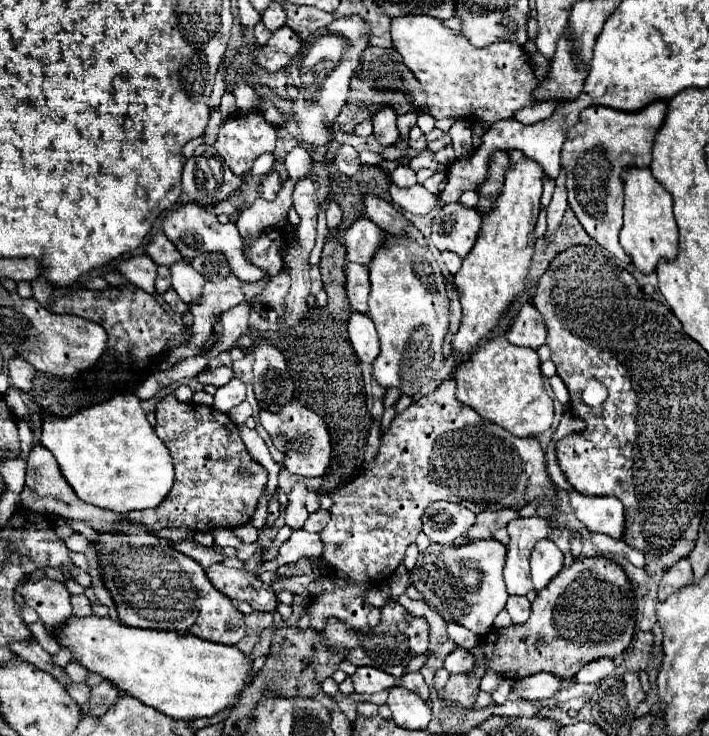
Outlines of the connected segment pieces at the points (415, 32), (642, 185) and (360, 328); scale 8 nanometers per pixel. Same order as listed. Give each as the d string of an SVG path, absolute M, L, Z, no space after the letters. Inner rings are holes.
M428 15L396 17L392 21L390 31L392 31L394 47L404 57L404 63L408 65L408 69L422 83L422 87L428 95L425 104L426 113L432 115L434 119L456 117L456 119L478 121L482 125L494 125L500 119L514 117L514 113L518 109L534 107L538 103L536 97L534 97L534 91L538 89L540 83L538 83L534 69L530 65L530 57L516 43L498 41L498 43L492 43L490 47L478 49L470 41L466 41L466 37L462 37L460 31L450 29L440 19L434 19L434 17L428 17Z
M630 169L622 173L624 179L624 225L620 231L620 245L632 259L636 271L650 275L660 261L674 261L678 253L678 227L672 215L672 197L652 177L650 169Z
M352 313L348 319L348 335L360 361L372 363L372 359L378 357L380 353L378 331L374 329L374 321L368 315Z

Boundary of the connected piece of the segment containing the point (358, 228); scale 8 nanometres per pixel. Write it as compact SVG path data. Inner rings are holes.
M360 217L344 233L328 233L328 237L340 237L346 245L348 261L362 265L368 265L374 259L374 253L378 253L376 249L386 241L386 233L366 217Z

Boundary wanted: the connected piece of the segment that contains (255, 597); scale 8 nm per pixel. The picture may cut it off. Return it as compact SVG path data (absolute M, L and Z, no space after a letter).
M220 563L206 571L212 585L232 601L248 601L256 611L276 611L278 599L274 589L246 569L228 569Z

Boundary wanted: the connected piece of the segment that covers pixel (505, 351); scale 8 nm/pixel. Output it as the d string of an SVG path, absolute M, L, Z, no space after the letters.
M496 337L480 345L470 361L458 367L456 385L458 401L516 437L536 437L548 431L554 421L554 403L544 385L538 353L516 347L506 337Z

